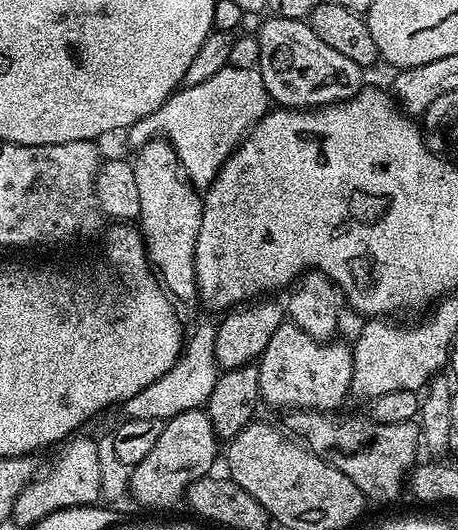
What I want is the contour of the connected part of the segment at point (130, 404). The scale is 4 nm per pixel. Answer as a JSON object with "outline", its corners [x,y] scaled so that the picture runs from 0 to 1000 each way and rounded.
{"outline":[[[443,606],[426,623],[415,623],[404,643],[404,657],[391,668],[382,689],[352,715],[334,715],[325,730],[299,738],[264,766],[266,785],[275,791],[343,791],[362,798],[371,787],[395,783],[404,775],[443,772],[480,708],[478,689],[469,683],[469,642],[476,611]]]}

